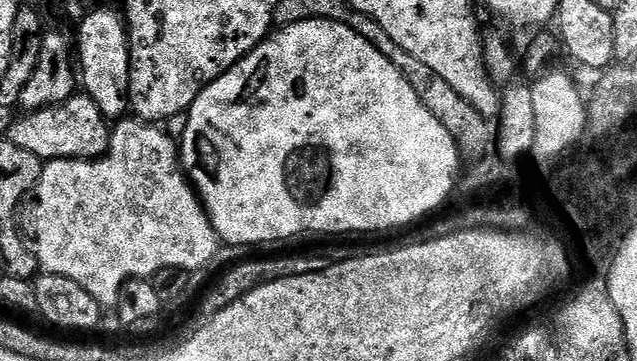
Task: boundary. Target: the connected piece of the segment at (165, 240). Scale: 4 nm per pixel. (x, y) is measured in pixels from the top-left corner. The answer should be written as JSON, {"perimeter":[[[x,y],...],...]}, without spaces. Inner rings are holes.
{"perimeter":[[[134,116],[126,120],[119,120],[113,126],[113,145],[102,158],[52,158],[42,167],[40,172],[37,193],[39,192],[39,207],[35,210],[35,242],[33,249],[40,267],[46,273],[57,276],[69,276],[69,280],[77,280],[93,300],[104,308],[115,308],[118,304],[118,294],[122,285],[132,278],[154,279],[158,270],[199,270],[206,262],[215,262],[215,254],[221,249],[221,239],[216,234],[213,224],[209,220],[207,211],[199,201],[195,187],[191,185],[182,165],[181,150],[169,135],[158,125],[144,122]]]}

